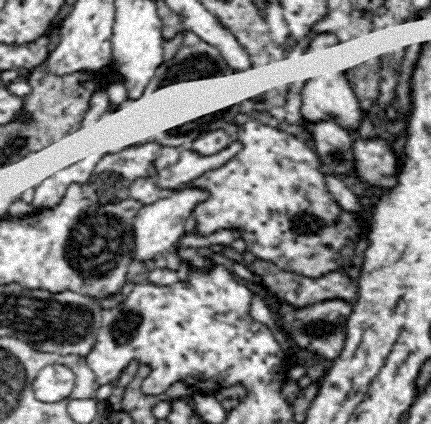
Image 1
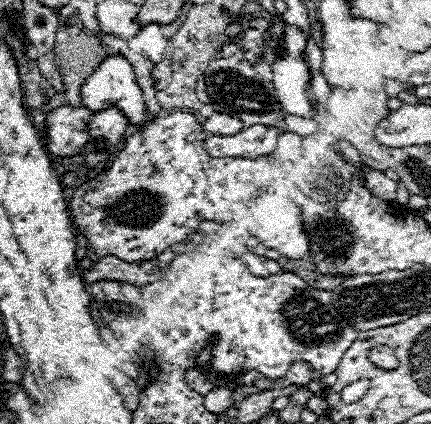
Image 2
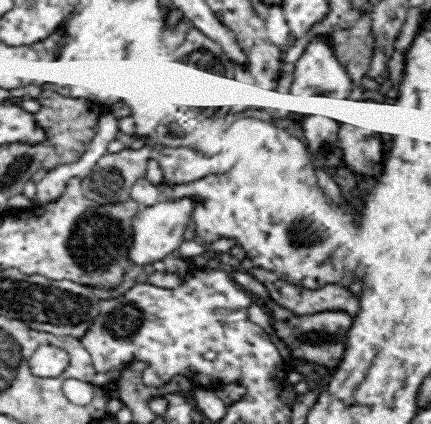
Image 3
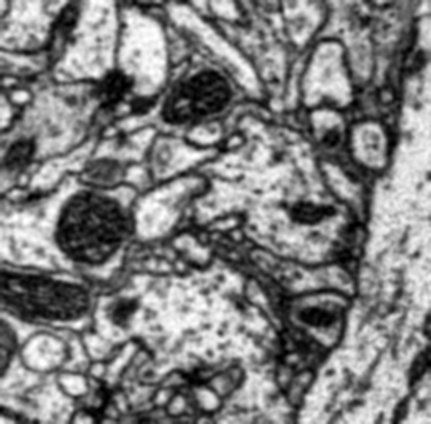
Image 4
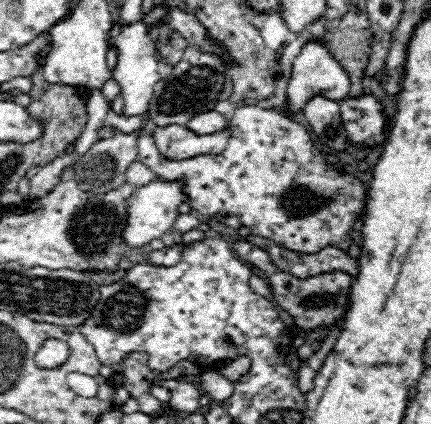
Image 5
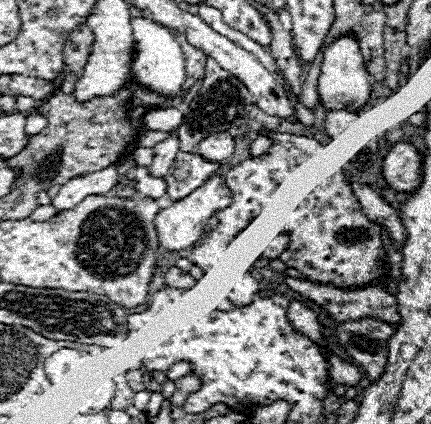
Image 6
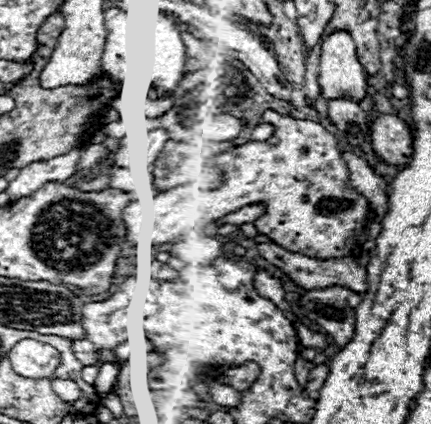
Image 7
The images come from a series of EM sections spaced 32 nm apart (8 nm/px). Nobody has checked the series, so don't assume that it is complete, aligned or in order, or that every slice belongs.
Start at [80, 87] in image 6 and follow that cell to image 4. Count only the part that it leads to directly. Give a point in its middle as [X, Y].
[90, 53]

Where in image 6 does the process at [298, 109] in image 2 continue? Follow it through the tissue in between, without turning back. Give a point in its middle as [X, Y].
[161, 65]

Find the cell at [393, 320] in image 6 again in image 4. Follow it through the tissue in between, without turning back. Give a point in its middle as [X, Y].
[297, 279]

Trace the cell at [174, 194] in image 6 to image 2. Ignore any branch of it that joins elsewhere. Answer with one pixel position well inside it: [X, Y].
[254, 142]

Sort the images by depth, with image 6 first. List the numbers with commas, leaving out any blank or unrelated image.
6, 7, 4, 1, 3, 5, 2

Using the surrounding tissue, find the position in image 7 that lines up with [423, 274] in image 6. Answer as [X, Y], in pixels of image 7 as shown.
[398, 248]

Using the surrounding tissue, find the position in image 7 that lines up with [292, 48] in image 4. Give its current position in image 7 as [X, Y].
[306, 42]

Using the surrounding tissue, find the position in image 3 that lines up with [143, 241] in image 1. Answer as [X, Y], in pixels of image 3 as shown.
[143, 245]

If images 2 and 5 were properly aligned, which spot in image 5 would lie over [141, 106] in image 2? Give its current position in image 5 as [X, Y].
[289, 98]

